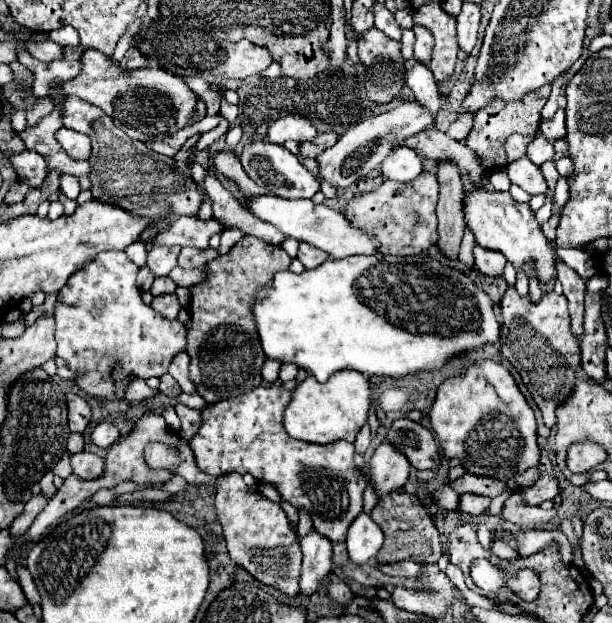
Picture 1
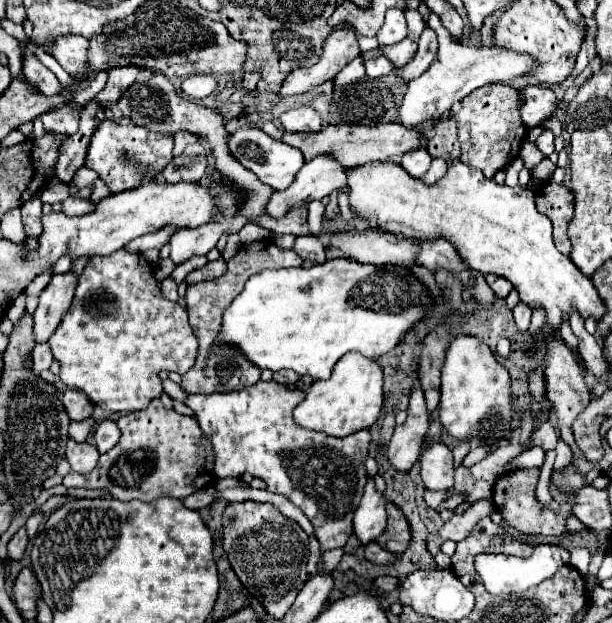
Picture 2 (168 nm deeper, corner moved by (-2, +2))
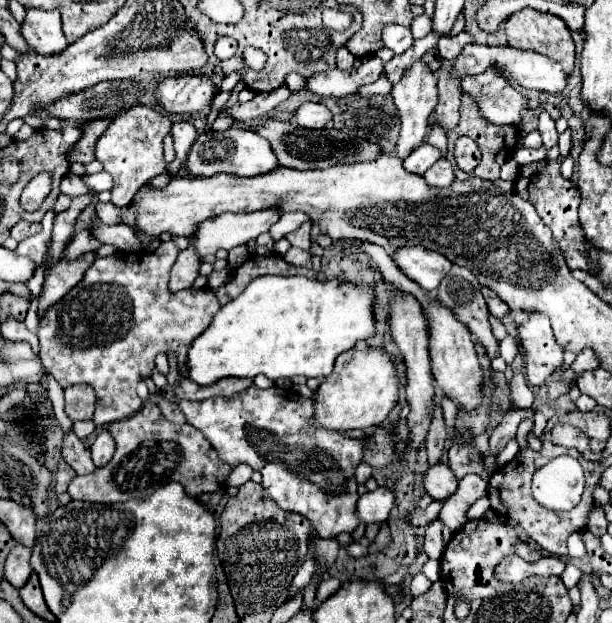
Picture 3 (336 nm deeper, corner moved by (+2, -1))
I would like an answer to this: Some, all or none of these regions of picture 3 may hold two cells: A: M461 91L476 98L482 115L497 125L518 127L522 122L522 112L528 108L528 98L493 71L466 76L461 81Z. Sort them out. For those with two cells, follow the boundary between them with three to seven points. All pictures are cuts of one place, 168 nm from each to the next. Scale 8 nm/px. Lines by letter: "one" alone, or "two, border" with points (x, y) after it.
A: one

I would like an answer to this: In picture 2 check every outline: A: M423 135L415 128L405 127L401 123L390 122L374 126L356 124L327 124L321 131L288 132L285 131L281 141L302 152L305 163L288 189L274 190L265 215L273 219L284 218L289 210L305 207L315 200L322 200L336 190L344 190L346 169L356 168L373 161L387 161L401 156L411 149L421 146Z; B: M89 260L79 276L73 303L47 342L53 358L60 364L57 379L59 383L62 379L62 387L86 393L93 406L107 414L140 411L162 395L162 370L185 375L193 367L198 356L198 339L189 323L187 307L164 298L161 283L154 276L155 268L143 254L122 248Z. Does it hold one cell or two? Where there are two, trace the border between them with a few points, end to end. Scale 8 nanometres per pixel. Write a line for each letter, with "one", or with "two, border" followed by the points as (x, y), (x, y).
A: two, border (305, 162), (320, 154), (326, 154), (337, 160), (345, 169)
B: one

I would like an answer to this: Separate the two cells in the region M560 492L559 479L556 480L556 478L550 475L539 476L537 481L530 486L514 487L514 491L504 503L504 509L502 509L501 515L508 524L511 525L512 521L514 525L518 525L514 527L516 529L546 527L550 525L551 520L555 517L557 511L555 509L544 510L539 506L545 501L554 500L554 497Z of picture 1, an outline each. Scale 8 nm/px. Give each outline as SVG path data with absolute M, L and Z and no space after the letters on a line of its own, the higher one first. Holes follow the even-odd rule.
M544 475L539 476L537 481L530 486L516 486L514 491L521 496L522 503L531 506L540 506L545 501L554 500L561 492L559 479Z
M513 491L506 499L503 508L504 509L502 509L501 512L502 517L507 521L508 524L511 525L512 521L514 525L518 525L514 527L516 529L546 527L550 525L551 520L555 517L557 512L555 509L544 510L539 506L526 505L525 503L522 503L520 494L515 491Z

